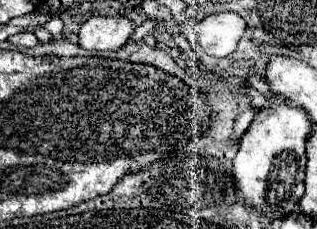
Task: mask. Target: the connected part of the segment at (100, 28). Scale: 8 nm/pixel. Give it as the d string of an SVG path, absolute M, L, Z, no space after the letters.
M92 16L88 18L80 32L78 32L78 44L86 50L120 50L132 32L136 30L136 24L126 16Z

